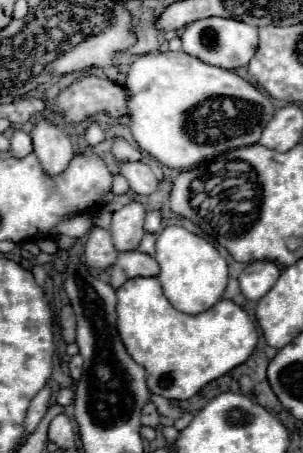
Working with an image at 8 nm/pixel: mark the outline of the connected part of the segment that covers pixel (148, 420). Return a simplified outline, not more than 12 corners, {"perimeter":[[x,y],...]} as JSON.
{"perimeter":[[152,402],[142,410],[142,424],[156,428],[160,424],[160,414]]}

